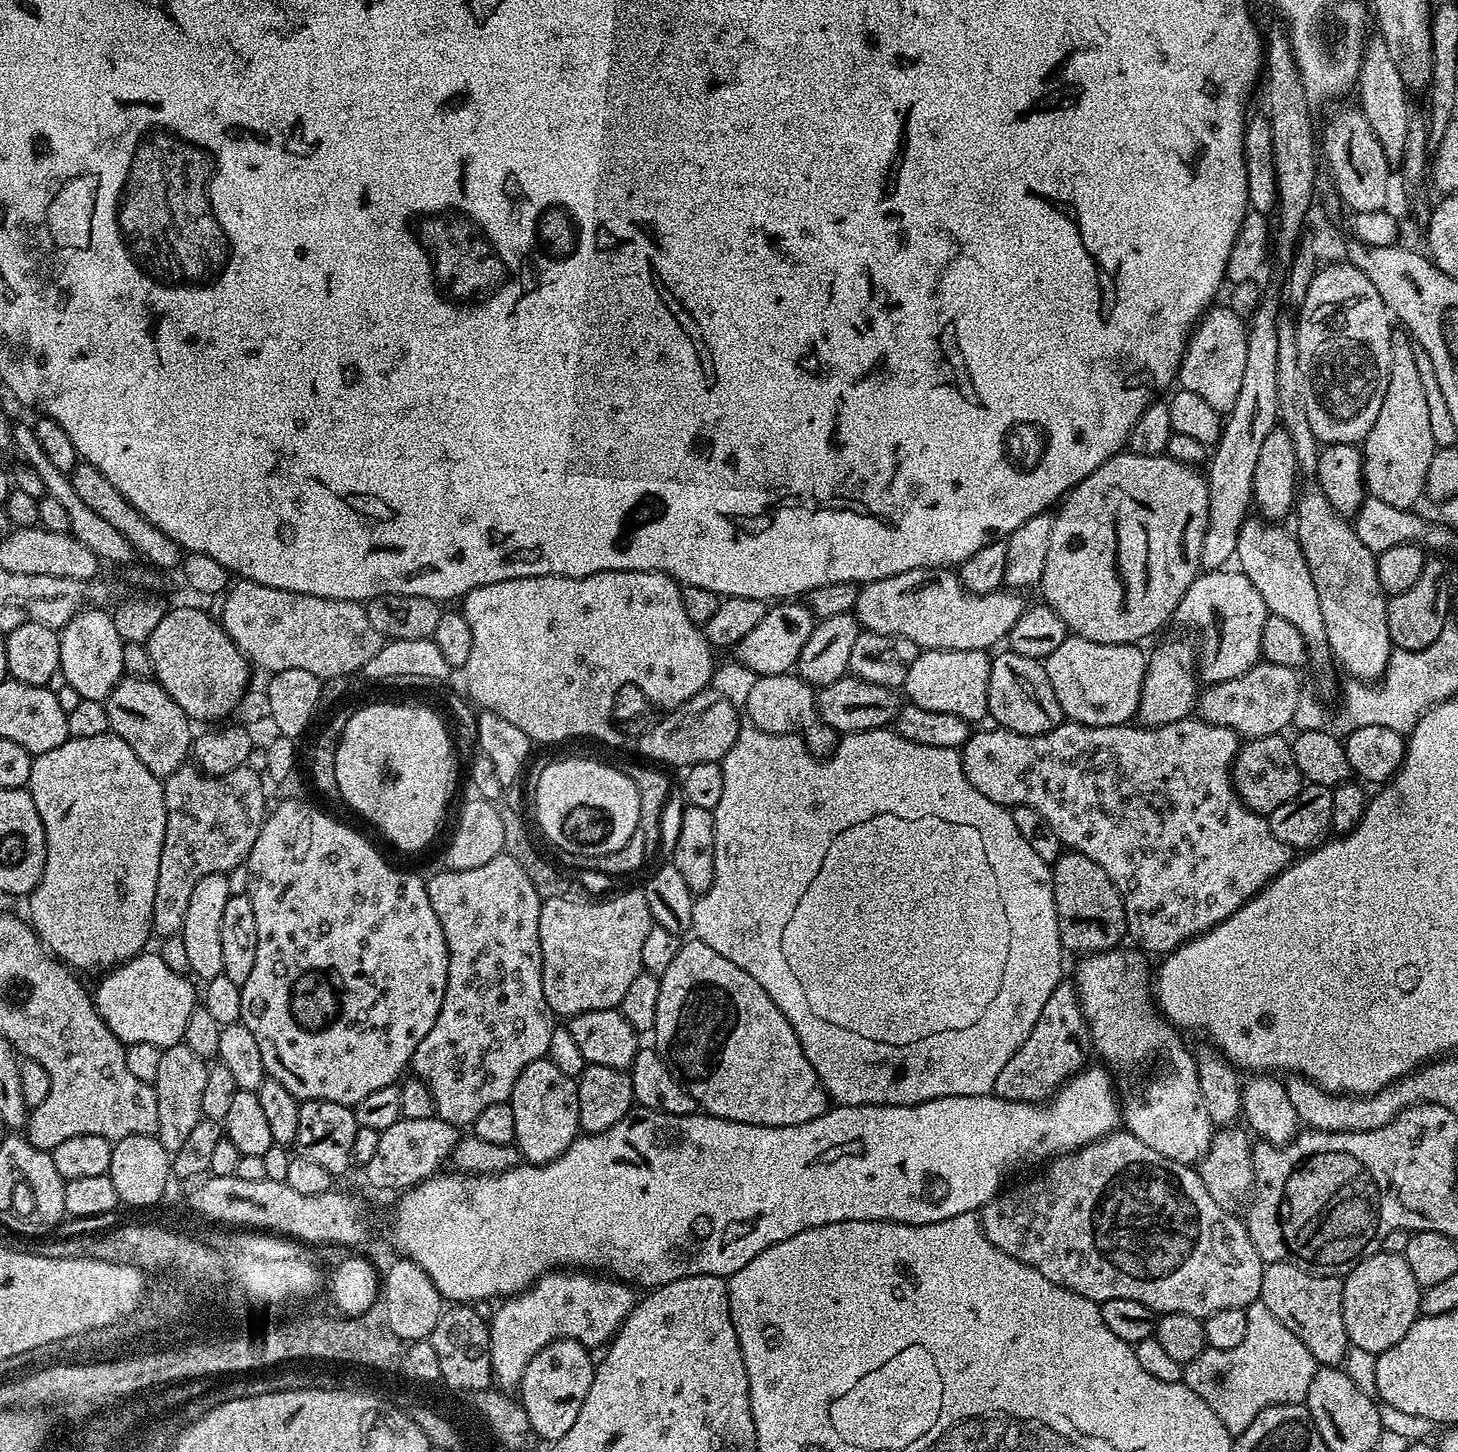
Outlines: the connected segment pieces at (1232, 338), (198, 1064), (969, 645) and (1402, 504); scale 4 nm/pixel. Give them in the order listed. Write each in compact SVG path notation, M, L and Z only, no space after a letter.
M1231 306L1209 308L1193 328L1188 338L1188 349L1180 359L1179 387L1194 390L1194 394L1199 394L1218 413L1227 414L1234 410L1234 402L1238 402L1238 390L1242 390L1247 337L1245 317L1234 314Z
M181 1042L163 1049L162 1058L158 1065L158 1078L154 1085L158 1098L158 1130L162 1146L166 1146L169 1154L180 1151L186 1142L190 1130L198 1126L202 1119L202 1090L206 1086L206 1074L209 1065L206 1060L190 1050L190 1046Z
M951 567L915 568L861 587L854 613L861 629L874 634L910 638L921 650L992 650L1023 614L1026 601L1016 590L979 596L969 592Z
M1393 331L1386 398L1382 398L1382 410L1378 410L1374 426L1370 426L1370 434L1366 434L1362 441L1367 495L1382 498L1382 502L1390 502L1390 506L1395 508L1409 510L1415 509L1420 496L1425 495L1426 474L1437 450L1430 431L1430 409L1426 406L1422 377L1418 375L1418 362L1414 358L1416 347L1407 331Z

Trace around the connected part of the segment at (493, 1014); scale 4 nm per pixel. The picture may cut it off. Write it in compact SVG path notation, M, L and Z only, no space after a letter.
M501 854L490 858L486 866L478 866L475 870L439 870L431 877L427 877L426 883L430 894L430 906L434 914L438 914L438 922L442 922L442 934L446 934L448 944L448 977L446 978L446 994L442 998L442 1010L438 1010L438 1018L434 1018L434 1026L430 1026L430 1034L418 1042L418 1050L412 1055L411 1071L419 1080L424 1080L434 1098L436 1115L441 1120L457 1126L470 1126L486 1106L506 1104L512 1099L514 1082L518 1082L518 1074L530 1066L530 1062L543 1060L548 1055L550 1046L550 1034L554 1027L554 1013L546 1002L546 994L542 990L542 946L538 938L538 918L540 917L541 898L538 890L534 890L534 882L522 870L518 861L507 854Z

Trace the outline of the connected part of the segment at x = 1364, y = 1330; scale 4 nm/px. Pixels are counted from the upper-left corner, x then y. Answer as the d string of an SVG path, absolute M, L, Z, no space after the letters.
M1383 1250L1376 1252L1370 1258L1358 1262L1354 1270L1343 1277L1343 1281L1342 1318L1349 1345L1379 1354L1402 1342L1406 1330L1414 1326L1420 1315L1422 1291L1404 1255Z

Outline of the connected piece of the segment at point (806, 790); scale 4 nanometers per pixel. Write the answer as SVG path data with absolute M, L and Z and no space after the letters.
M741 727L734 746L719 761L722 770L722 798L716 807L716 821L714 822L714 880L705 892L695 897L692 906L691 935L695 939L706 942L710 950L722 954L722 958L730 958L734 966L746 970L766 994L788 1016L790 1026L794 1026L794 1034L798 1034L798 1042L818 1078L822 1082L824 1091L837 1105L862 1106L863 1104L889 1104L890 1106L910 1106L930 1102L934 1098L947 1096L986 1096L995 1089L998 1082L998 1072L1004 1069L1006 1062L1018 1054L1022 1042L1030 1038L1030 1030L1034 1030L1034 1022L1038 1022L1038 1014L1042 1014L1042 1006L1046 1006L1046 998L1054 994L1054 990L1062 983L1060 976L1060 935L1058 934L1058 918L1054 906L1054 882L1052 881L1052 865L1042 862L1042 858L1018 834L1018 826L1014 822L1011 811L998 802L990 802L986 794L981 794L964 773L960 752L955 748L939 748L938 746L922 746L918 742L910 742L905 736L900 736L891 727L875 728L865 732L850 732L837 743L832 755L827 758L817 758L809 752L803 739L796 734L785 734L775 730L763 732L760 728Z

